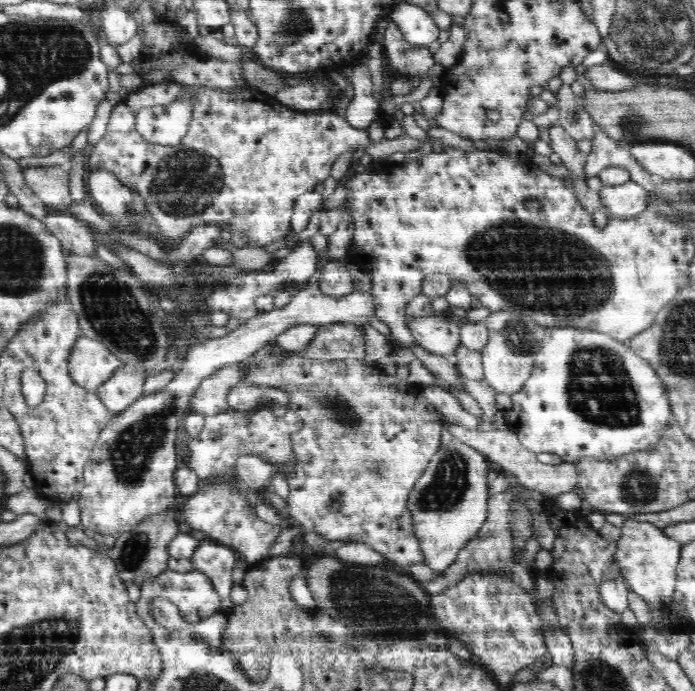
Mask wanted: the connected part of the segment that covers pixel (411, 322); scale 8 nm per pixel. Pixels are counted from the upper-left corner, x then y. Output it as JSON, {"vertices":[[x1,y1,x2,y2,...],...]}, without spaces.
{"vertices":[[447,316,406,317,405,323,414,340,427,352,453,359,460,346,460,327]]}

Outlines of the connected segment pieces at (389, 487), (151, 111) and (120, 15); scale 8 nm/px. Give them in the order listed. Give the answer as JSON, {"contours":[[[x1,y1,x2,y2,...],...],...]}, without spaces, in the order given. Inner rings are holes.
{"contours":[[[274,342,264,346,257,354,252,356,252,364,250,364,249,372,241,378,241,382,249,382,258,386,268,386,274,389,282,389,282,392,287,394,287,404,291,412,294,412,302,421,302,427,298,431,291,434,291,454,293,454,294,470,291,473,285,473,284,477,289,484,289,497,285,501,286,508,280,513,293,524,300,525,308,532,316,532,326,540,340,542,358,542,369,544,374,548,374,551,381,552,382,557,386,561,398,566,398,569,403,570,405,567,418,563,425,564,425,552,422,552,421,540,417,538,415,525,412,522,412,513,408,509,410,492,414,488,418,479,424,474,430,460,432,460,435,450,441,446,440,434,444,428,444,419,436,406,430,404,421,392,420,389,407,389,406,392,398,390,396,386,386,386,384,384,384,374,380,374,380,370,375,366,366,366,365,362,358,362,354,359,345,360,330,360,323,361,311,358,302,357,286,357,280,364,273,364,271,358,274,354,278,354,280,349,275,346]],[[189,88,186,99,172,105,142,109,135,119,137,132,154,145,177,146,187,136,192,118,190,100,198,88]],[[104,4,102,20,98,29,106,33,105,41,112,46,126,44,138,32,137,20,127,10,120,8,117,4]]]}

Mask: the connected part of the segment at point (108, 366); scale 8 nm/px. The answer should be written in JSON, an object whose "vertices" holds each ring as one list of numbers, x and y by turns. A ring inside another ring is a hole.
{"vertices":[[81,335,77,338,76,343,73,354,68,358,68,372,78,386,85,388,87,391,96,392,103,382,108,381,116,370,121,368,122,362,113,354,113,350,106,348,104,344,101,344,97,340]]}

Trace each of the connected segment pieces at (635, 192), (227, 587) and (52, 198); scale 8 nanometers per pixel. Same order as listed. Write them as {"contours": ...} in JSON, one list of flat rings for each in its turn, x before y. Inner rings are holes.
{"contours":[[[631,180,616,186,604,185,599,195,604,212,610,211,609,218,632,219,649,208,649,193]],[[209,538,200,541,198,550,190,558,196,571,204,573,208,579,212,580,221,599,221,612,228,612,235,606,230,594,235,586,232,572,238,559,239,556,232,547]],[[59,165,26,167,23,177,31,192,49,211,64,212,73,203,69,191,69,172]]]}

